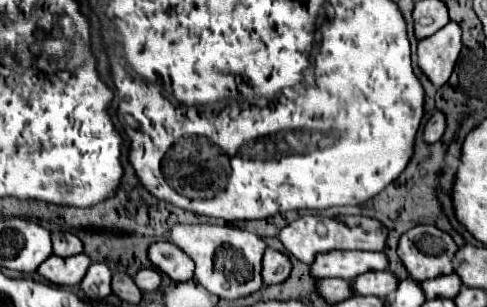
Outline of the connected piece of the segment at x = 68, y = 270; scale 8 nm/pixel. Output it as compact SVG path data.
M84 253L72 255L68 259L50 255L36 271L40 277L44 277L54 285L78 285L86 275L88 265L90 265L90 257L86 257Z

